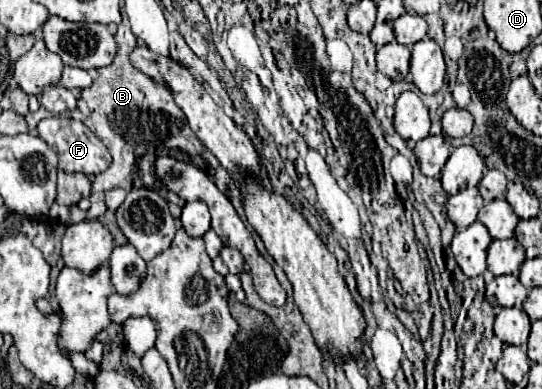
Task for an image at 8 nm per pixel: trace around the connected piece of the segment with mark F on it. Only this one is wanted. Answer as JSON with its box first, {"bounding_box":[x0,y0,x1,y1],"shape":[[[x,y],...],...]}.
{"bounding_box":[38,116,112,176],"shape":[[[50,116],[40,120],[38,124],[38,136],[44,140],[44,136],[48,134],[50,144],[58,148],[58,168],[64,172],[82,172],[86,176],[96,176],[104,170],[108,170],[108,166],[112,164],[112,156],[108,154],[108,148],[104,146],[104,142],[100,142],[100,138],[96,138],[82,122],[76,122],[72,118],[60,118],[60,116]]]}

